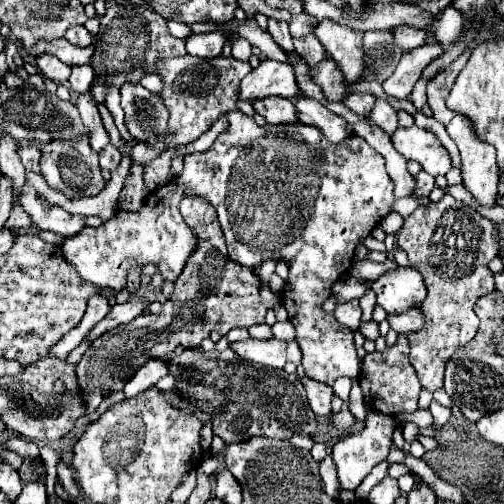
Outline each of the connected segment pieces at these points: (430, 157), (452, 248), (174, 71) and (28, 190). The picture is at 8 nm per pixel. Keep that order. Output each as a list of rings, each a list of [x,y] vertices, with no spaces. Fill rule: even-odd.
[[[417,126],[397,128],[391,134],[391,142],[399,154],[403,154],[407,160],[417,160],[431,176],[447,174],[451,168],[449,152],[429,130],[421,130]]]
[[[453,200],[451,208],[417,208],[399,230],[399,248],[403,248],[411,260],[411,268],[421,272],[425,286],[427,286],[427,298],[419,304],[419,308],[427,316],[427,324],[423,330],[409,336],[411,354],[409,360],[413,368],[417,370],[417,376],[421,380],[421,386],[429,392],[443,388],[443,372],[447,360],[471,338],[475,338],[479,328],[479,318],[475,316],[475,302],[483,296],[495,290],[493,272],[487,268],[487,264],[499,254],[501,242],[499,242],[499,228],[495,222],[487,220],[479,212],[471,210],[469,206]]]
[[[187,54],[187,56],[179,56],[179,58],[157,60],[157,74],[165,82],[161,98],[165,100],[165,104],[171,112],[169,134],[167,134],[167,142],[155,142],[151,146],[137,144],[135,162],[145,164],[169,146],[181,146],[181,144],[189,144],[189,142],[197,140],[221,114],[237,110],[239,82],[249,72],[251,72],[249,62],[241,62],[241,60],[225,58],[225,56],[205,60],[205,58],[195,58],[195,56]]]
[[[29,184],[23,186],[21,206],[31,216],[35,226],[39,226],[41,230],[51,230],[61,238],[77,236],[85,226],[85,216],[75,216],[59,206],[49,206],[47,200],[39,196]]]

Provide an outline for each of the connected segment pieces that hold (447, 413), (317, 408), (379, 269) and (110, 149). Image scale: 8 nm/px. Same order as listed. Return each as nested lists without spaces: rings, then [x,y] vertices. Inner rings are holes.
[[[430,404],[429,410],[433,416],[433,424],[431,425],[431,428],[434,430],[438,430],[441,426],[446,424],[450,420],[452,414],[450,408],[444,407],[442,405],[431,406]]]
[[[309,376],[301,378],[301,384],[305,386],[307,400],[311,410],[317,416],[329,416],[331,414],[331,398],[333,398],[333,388],[327,384],[319,384],[317,380],[311,380]]]
[[[367,259],[357,260],[354,261],[350,274],[356,279],[372,279],[374,282],[389,270],[397,267],[397,263],[390,259],[387,259],[383,263],[376,263]]]
[[[107,144],[101,152],[99,152],[99,166],[105,168],[105,170],[115,170],[121,162],[121,152],[113,146],[113,144]]]

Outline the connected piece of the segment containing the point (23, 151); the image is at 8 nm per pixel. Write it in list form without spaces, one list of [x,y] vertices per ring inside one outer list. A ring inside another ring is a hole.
[[[21,144],[19,146],[19,158],[21,158],[25,170],[41,174],[39,172],[39,156],[41,156],[41,152],[39,152],[37,146],[31,146],[31,144]]]

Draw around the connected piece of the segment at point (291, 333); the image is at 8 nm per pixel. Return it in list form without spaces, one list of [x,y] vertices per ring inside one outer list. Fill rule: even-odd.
[[[285,320],[285,322],[275,322],[275,324],[271,326],[271,332],[273,332],[275,338],[287,340],[287,342],[295,340],[295,326],[293,326],[289,320]]]

